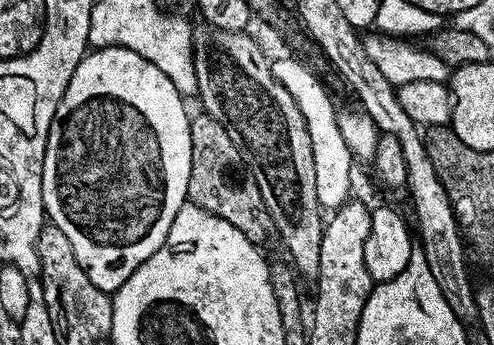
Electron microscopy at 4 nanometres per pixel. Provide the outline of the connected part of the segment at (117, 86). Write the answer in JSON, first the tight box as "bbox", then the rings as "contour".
{"bbox":[42,45,192,294],"contour":[[[111,45],[109,49],[92,49],[85,52],[84,58],[78,63],[62,99],[58,103],[58,111],[54,111],[54,119],[50,123],[48,132],[48,142],[46,143],[46,155],[44,156],[44,166],[42,167],[42,199],[44,200],[44,212],[47,220],[56,225],[63,233],[70,238],[70,244],[74,246],[74,255],[78,255],[78,263],[82,271],[104,293],[115,294],[116,290],[154,255],[166,243],[166,235],[170,235],[170,227],[178,215],[178,211],[188,201],[188,184],[190,183],[190,163],[192,162],[192,152],[190,151],[190,113],[184,110],[185,98],[142,55],[138,55],[129,49],[119,49]]]}

